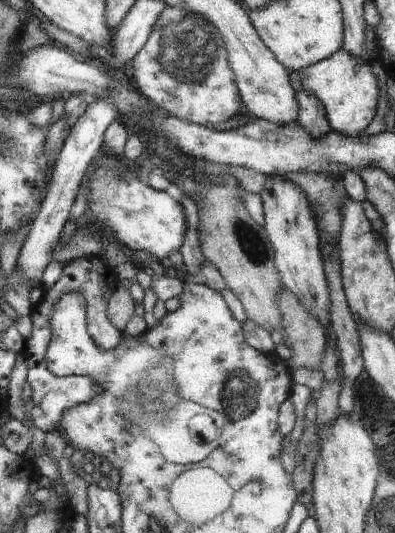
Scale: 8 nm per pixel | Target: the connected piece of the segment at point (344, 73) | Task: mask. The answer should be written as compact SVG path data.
M337 50L328 58L297 70L301 89L318 100L331 131L352 137L352 134L360 134L373 119L379 89L370 65L370 62L362 62L344 50Z

